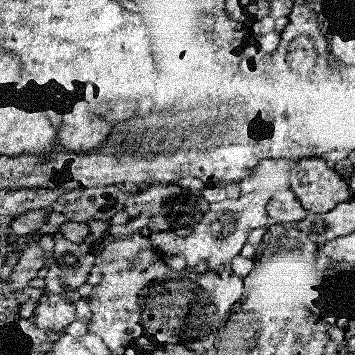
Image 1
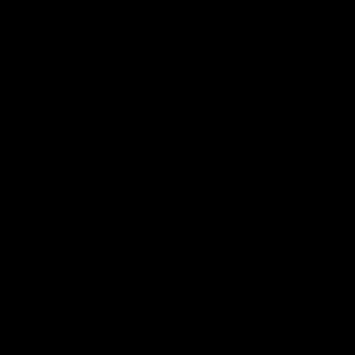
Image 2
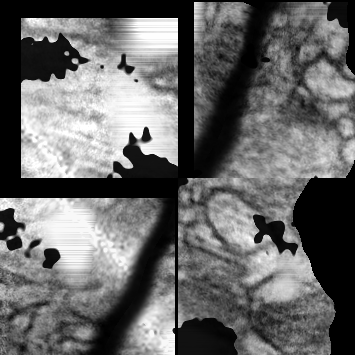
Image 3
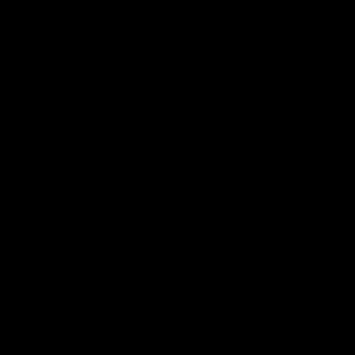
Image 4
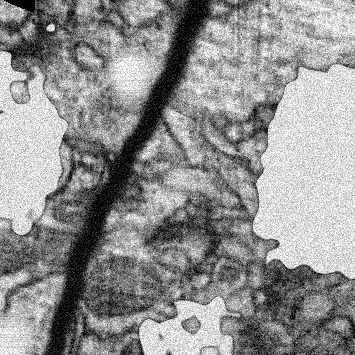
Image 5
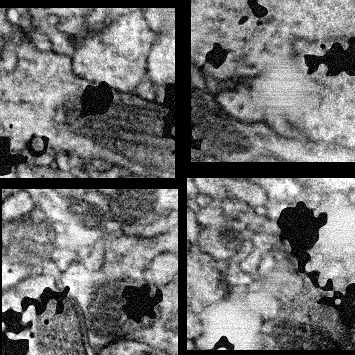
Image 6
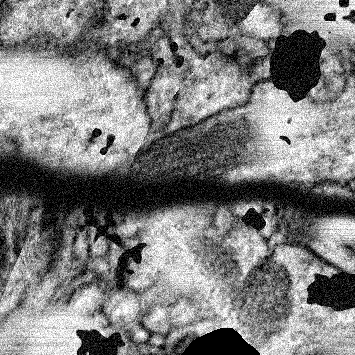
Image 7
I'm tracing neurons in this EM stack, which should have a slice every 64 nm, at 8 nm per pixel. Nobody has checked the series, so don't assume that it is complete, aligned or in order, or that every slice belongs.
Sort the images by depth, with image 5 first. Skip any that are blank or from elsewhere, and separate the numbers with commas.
5, 3, 1, 7, 6

